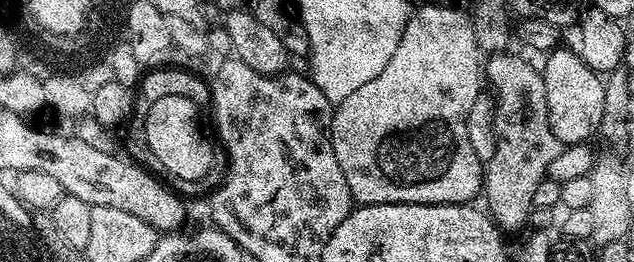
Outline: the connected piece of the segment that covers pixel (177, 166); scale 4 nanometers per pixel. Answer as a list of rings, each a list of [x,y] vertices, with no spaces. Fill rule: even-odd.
[[[168,95],[149,108],[144,120],[144,131],[150,150],[164,164],[163,173],[174,179],[201,179],[214,161],[212,142],[207,142],[203,129],[199,126],[201,110],[179,95]]]

